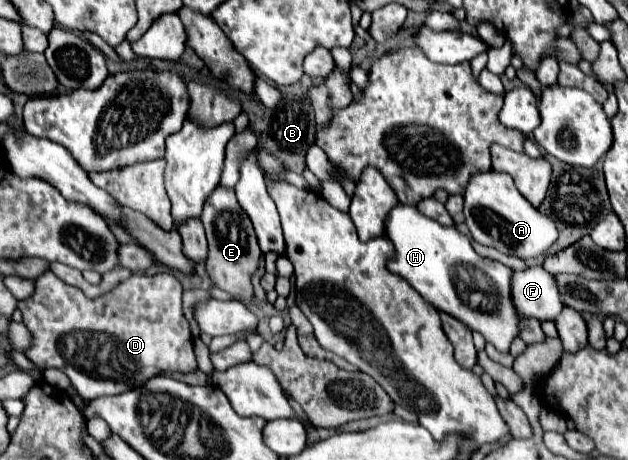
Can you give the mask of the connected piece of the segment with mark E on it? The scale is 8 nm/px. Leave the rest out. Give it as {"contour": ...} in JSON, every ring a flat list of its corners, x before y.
{"contour":[[219,186,205,200,201,220,203,220,205,232,207,232,207,242,209,242,209,256,205,260,205,266,207,266,207,274,209,274,211,282,217,288,229,292,235,300,243,300,243,298,253,300,251,276,257,272,263,252,257,244,257,236,255,236,249,216,243,212,243,208,239,206,239,202,235,198,235,190]]}

